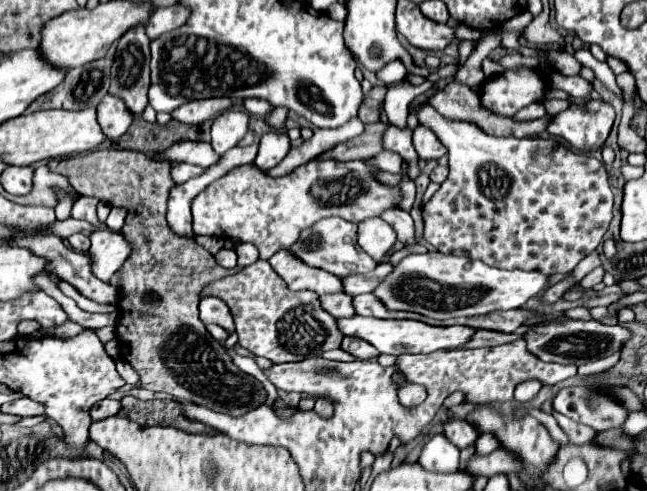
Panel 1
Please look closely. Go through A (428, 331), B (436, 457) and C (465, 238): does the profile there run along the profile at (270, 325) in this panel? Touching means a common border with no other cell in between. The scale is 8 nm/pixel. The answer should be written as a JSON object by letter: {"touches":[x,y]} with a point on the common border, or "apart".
{"A":{"touches":[339,328]},"B":"apart","C":"apart"}

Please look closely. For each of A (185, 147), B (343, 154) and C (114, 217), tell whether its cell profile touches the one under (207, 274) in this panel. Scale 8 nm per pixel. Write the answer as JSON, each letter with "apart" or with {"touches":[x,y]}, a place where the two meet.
{"A":{"touches":[159,159]},"B":"apart","C":{"touches":[125,217]}}

